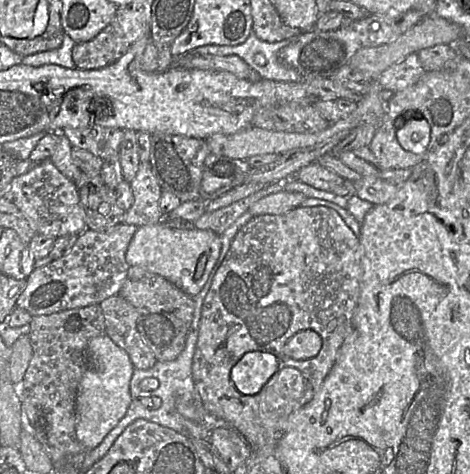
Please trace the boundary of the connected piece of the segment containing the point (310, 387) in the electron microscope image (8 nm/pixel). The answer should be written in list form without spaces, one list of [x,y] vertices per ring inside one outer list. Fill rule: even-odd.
[[[300,206],[285,214],[280,215],[259,215],[243,225],[234,236],[230,249],[226,254],[219,268],[216,270],[209,291],[204,299],[202,307],[202,317],[200,322],[199,338],[196,351],[193,358],[192,372],[197,398],[202,408],[210,414],[210,405],[214,401],[214,393],[218,388],[223,390],[235,390],[234,381],[231,378],[232,368],[242,359],[243,356],[252,352],[266,352],[276,356],[278,360],[278,368],[293,368],[301,373],[303,378],[303,390],[301,397],[303,402],[299,404],[298,409],[308,404],[316,395],[325,378],[333,368],[339,351],[351,332],[353,315],[360,296],[360,285],[362,278],[362,255],[359,238],[347,226],[341,216],[333,209],[325,206]],[[304,330],[313,330],[322,338],[322,347],[318,355],[308,360],[294,360],[284,354],[284,348],[288,340],[296,333]]]

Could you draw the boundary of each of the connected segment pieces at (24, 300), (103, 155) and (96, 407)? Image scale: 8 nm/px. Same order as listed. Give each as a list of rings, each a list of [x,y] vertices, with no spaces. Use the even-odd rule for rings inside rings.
[[[122,223],[105,231],[85,229],[66,255],[32,271],[16,307],[36,317],[99,304],[108,297],[118,295],[130,268],[125,254],[137,228]]]
[[[97,125],[85,128],[65,128],[60,132],[69,139],[73,148],[87,150],[103,160],[118,154],[125,134],[125,131],[120,128]]]
[[[106,335],[89,340],[86,362],[75,401],[75,429],[79,442],[86,451],[90,451],[98,446],[126,415],[132,401],[130,380],[135,368],[127,352]]]

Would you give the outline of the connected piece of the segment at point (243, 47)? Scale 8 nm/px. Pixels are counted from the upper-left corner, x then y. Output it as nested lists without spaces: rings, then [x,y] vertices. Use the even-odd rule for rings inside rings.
[[[252,31],[248,38],[237,46],[205,45],[195,48],[191,52],[215,56],[236,55],[242,58],[260,79],[297,82],[300,79],[296,71],[284,66],[278,60],[278,52],[289,42],[290,40],[265,42],[257,38]]]

